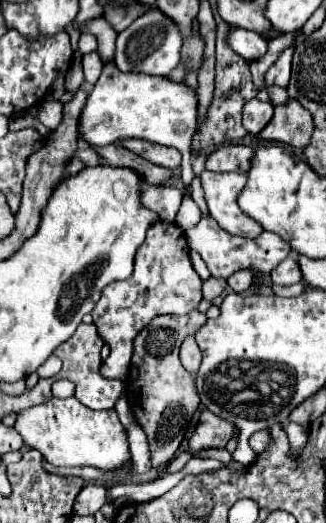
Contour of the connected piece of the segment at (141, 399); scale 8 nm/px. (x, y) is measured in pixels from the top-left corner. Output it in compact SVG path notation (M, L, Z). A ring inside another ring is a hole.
M193 311L189 315L181 315L181 317L179 315L163 315L163 317L155 317L155 321L151 321L151 325L147 325L135 337L131 371L127 377L127 401L129 401L129 407L131 407L137 423L143 427L143 431L149 437L153 467L163 467L173 459L173 453L179 449L179 445L185 437L187 423L191 421L193 413L199 407L199 395L195 389L195 379L183 369L183 365L179 361L179 349L181 349L181 343L185 341L185 337L195 335L205 323L207 323L207 317L205 317L205 313L199 313L199 311Z

